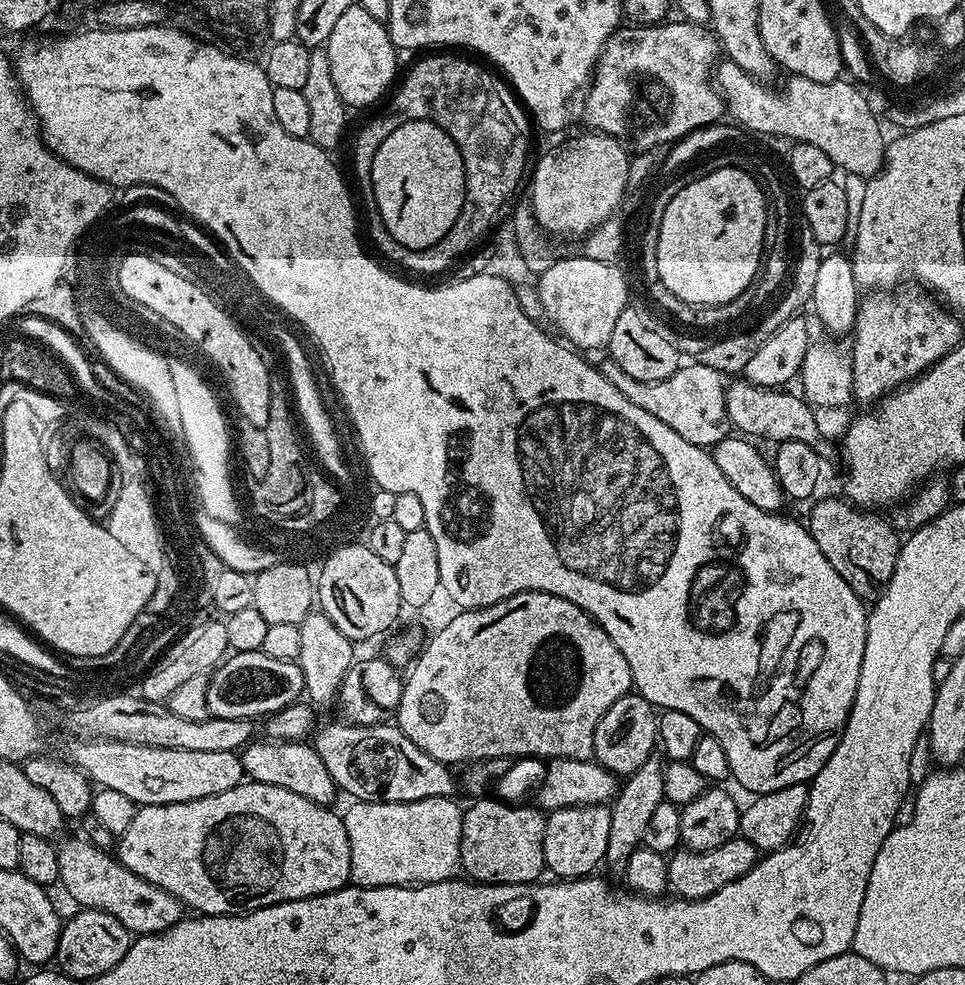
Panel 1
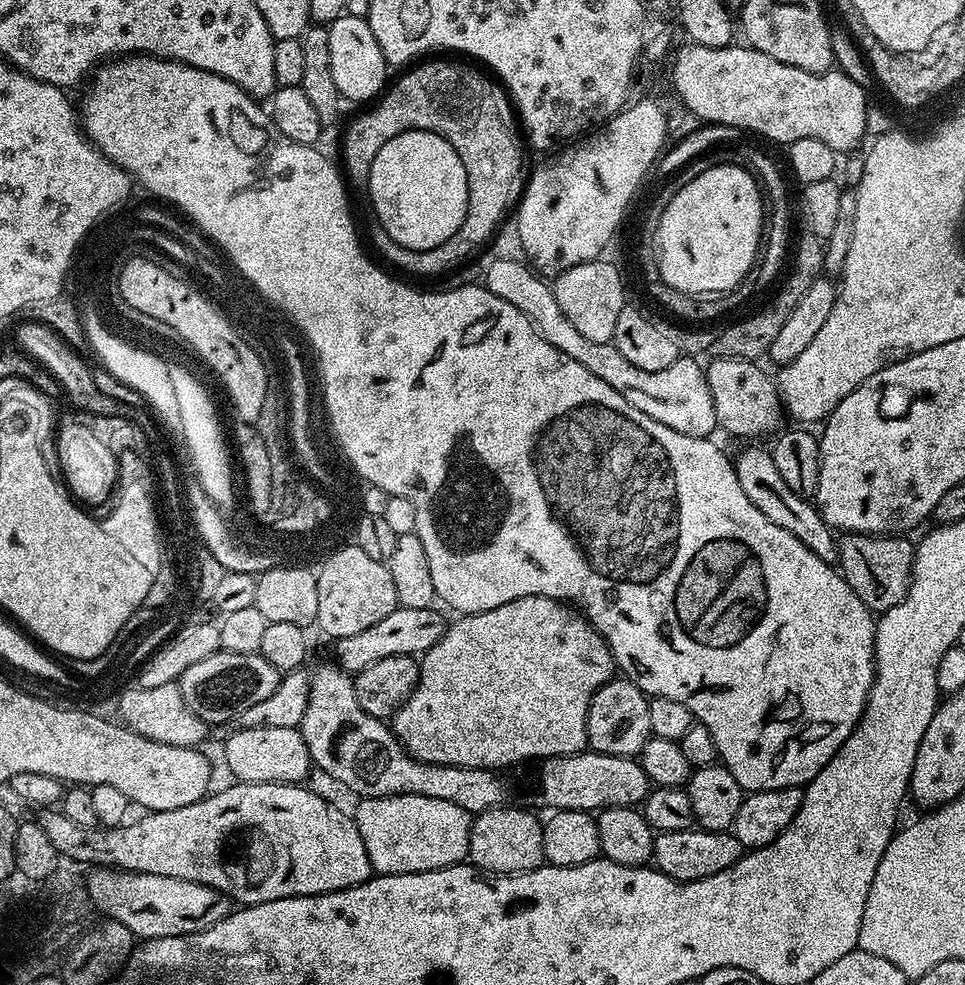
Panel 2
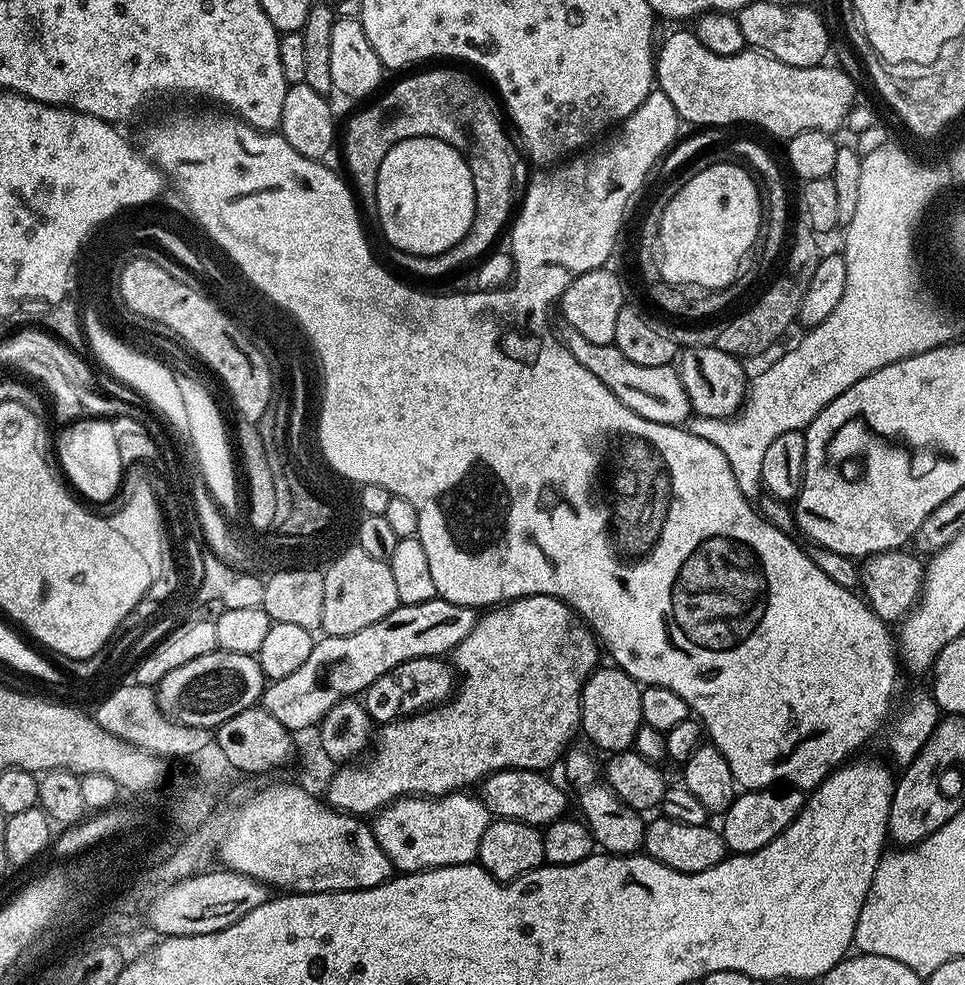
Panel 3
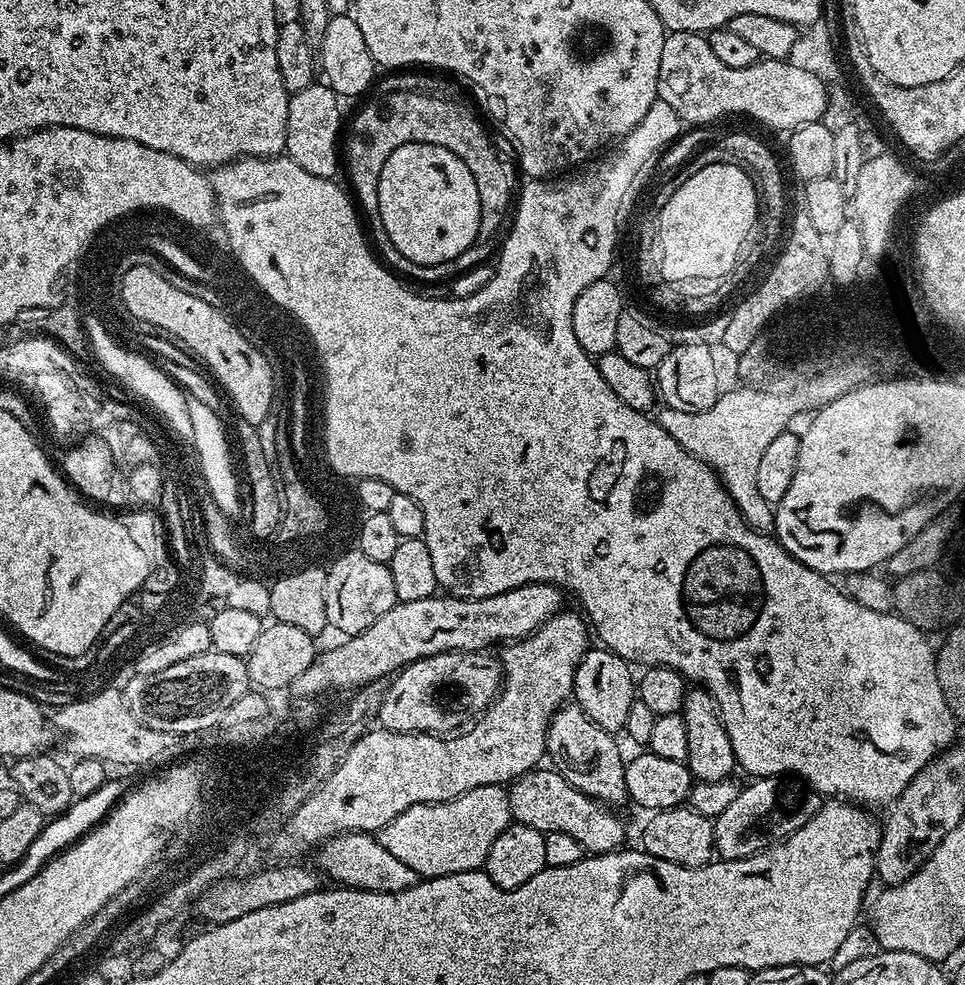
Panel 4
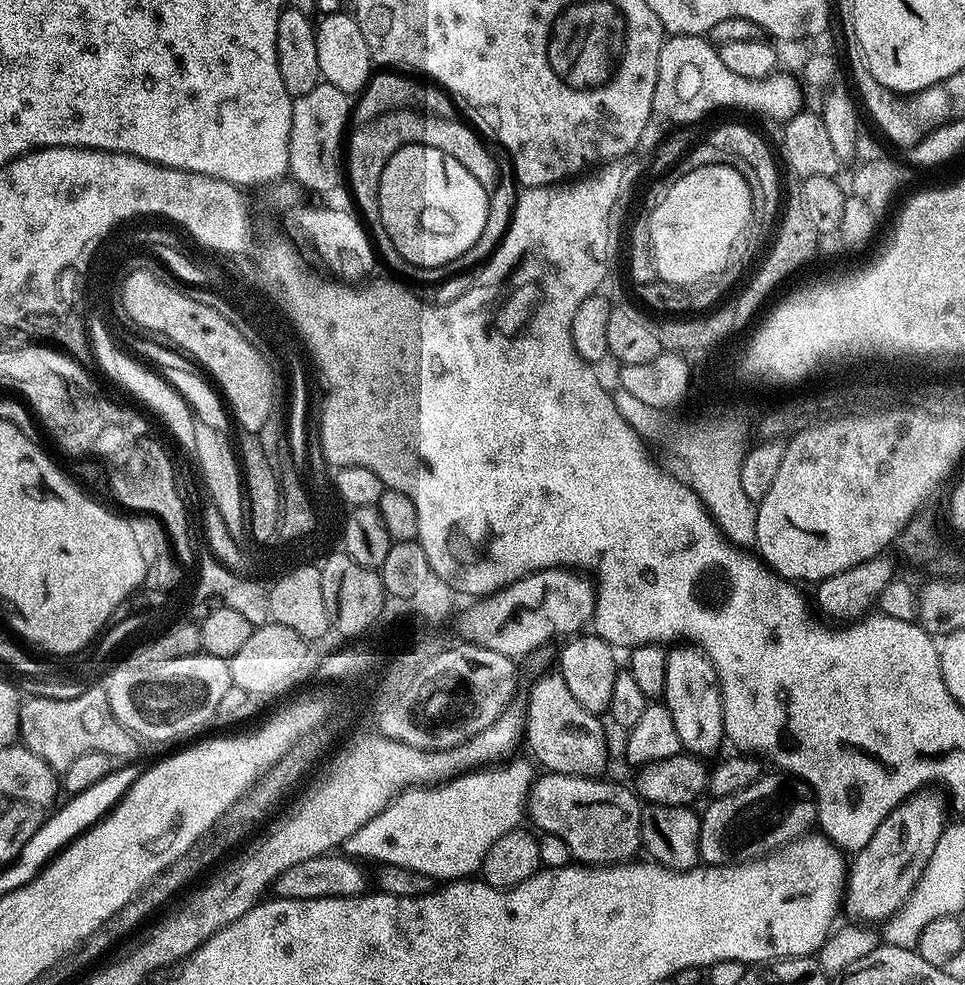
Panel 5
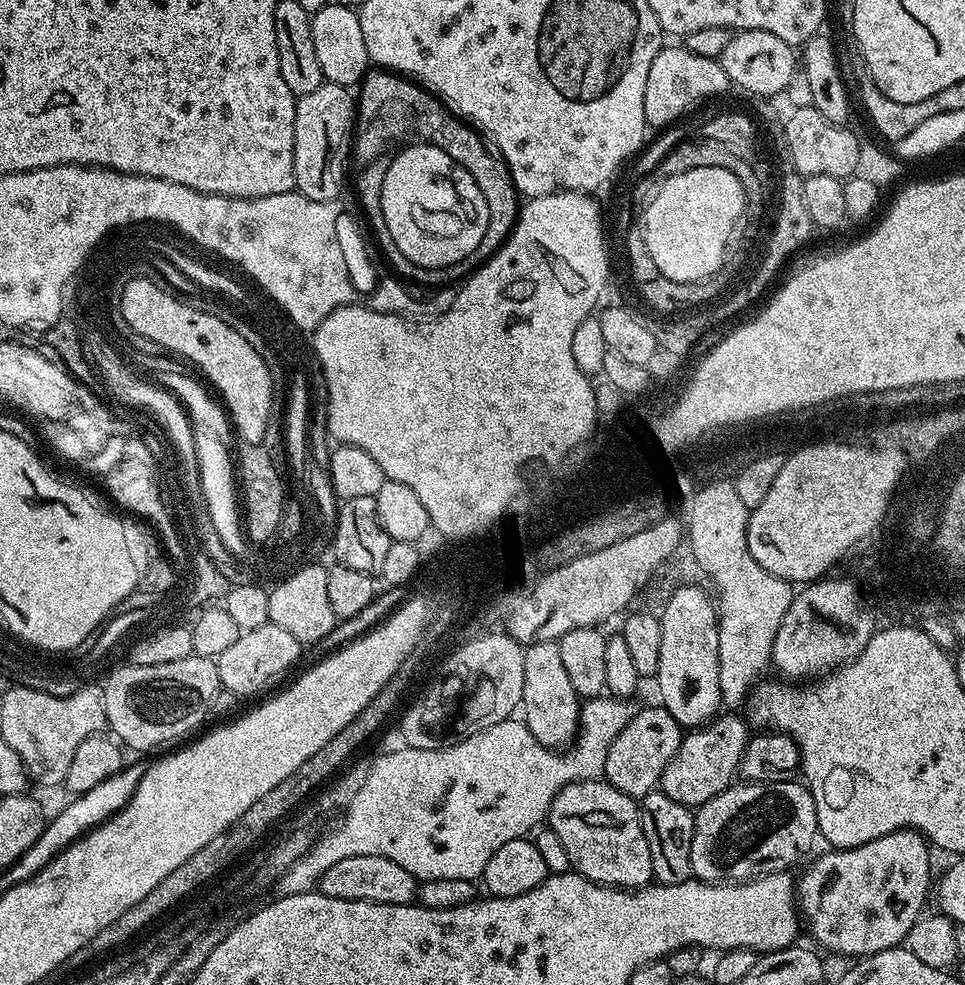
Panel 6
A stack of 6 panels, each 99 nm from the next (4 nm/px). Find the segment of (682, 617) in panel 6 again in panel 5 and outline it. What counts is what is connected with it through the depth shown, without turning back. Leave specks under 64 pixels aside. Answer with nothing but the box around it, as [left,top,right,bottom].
[662,647,725,758]

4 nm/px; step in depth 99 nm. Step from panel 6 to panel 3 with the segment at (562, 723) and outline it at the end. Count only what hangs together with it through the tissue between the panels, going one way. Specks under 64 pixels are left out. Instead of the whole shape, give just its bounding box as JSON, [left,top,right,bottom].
[562,746,646,856]

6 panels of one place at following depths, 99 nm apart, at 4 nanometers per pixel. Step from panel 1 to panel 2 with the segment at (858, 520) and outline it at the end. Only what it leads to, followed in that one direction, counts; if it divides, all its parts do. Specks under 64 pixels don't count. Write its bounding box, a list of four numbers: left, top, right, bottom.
[838,532,914,614]

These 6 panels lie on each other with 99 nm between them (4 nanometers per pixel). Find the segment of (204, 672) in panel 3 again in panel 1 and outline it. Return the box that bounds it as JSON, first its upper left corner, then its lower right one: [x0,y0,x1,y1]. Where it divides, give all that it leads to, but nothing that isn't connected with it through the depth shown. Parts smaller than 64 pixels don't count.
[206,651,304,720]

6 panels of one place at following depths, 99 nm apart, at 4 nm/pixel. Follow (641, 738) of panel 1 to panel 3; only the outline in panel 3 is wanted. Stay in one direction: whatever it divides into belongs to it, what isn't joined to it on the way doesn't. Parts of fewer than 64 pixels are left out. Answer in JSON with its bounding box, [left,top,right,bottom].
[580,666,643,754]

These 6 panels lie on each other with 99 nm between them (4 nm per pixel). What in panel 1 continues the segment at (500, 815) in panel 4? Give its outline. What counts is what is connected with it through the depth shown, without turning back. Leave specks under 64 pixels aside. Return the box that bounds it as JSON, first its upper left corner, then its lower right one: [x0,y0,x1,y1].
[342,796,464,888]

